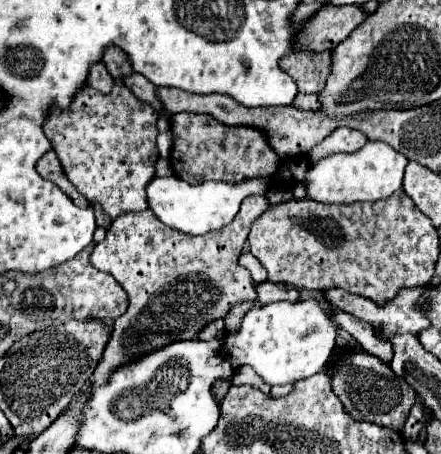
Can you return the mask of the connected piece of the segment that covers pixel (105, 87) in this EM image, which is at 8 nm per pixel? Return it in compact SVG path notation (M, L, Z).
M96 63L96 67L92 67L90 75L88 75L88 85L102 91L102 93L110 93L114 87L114 79L108 73L104 63Z

